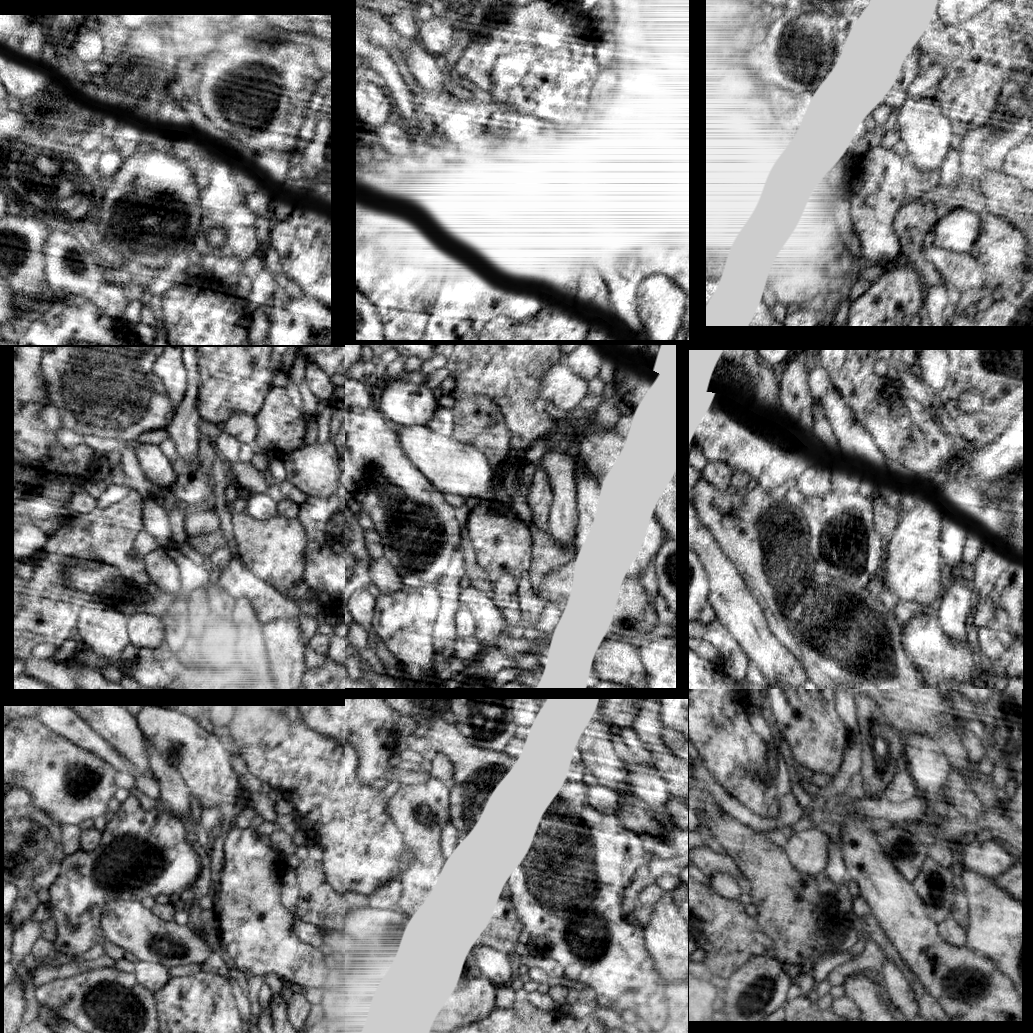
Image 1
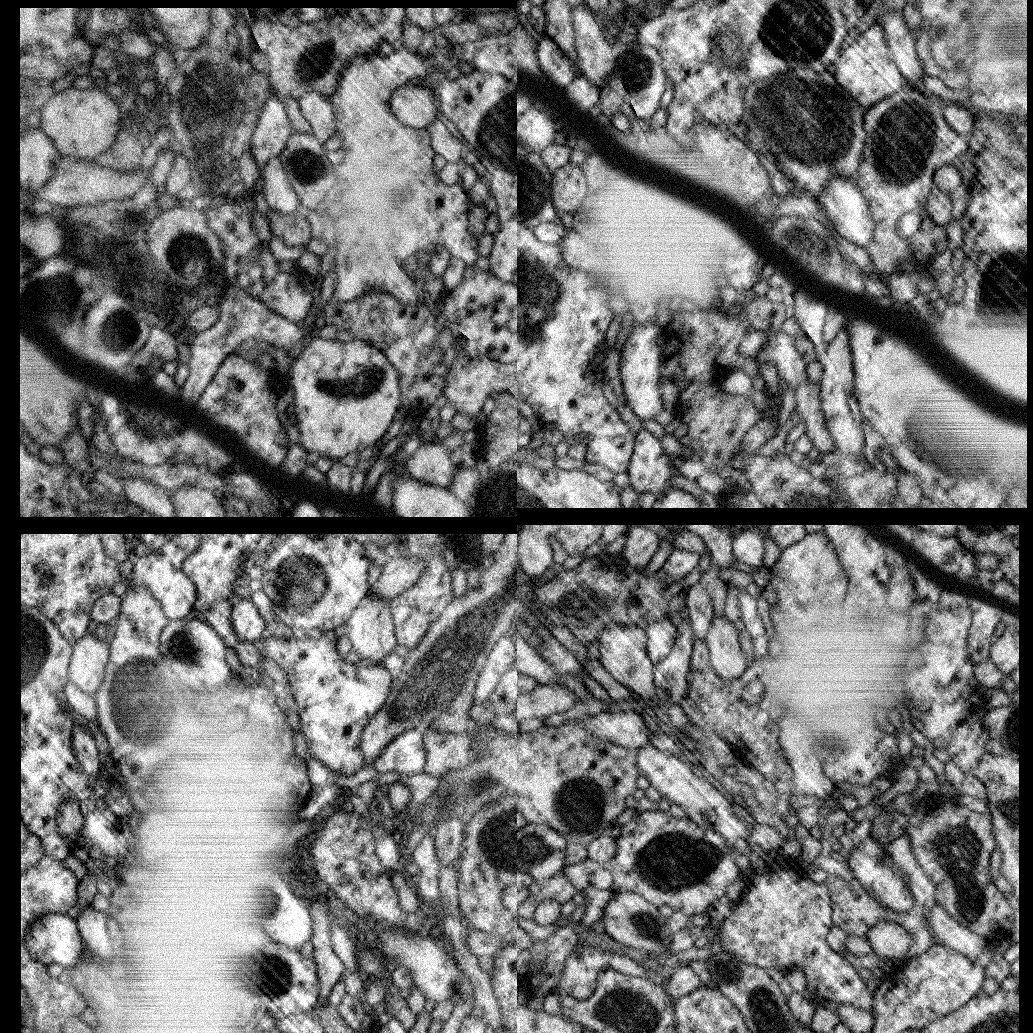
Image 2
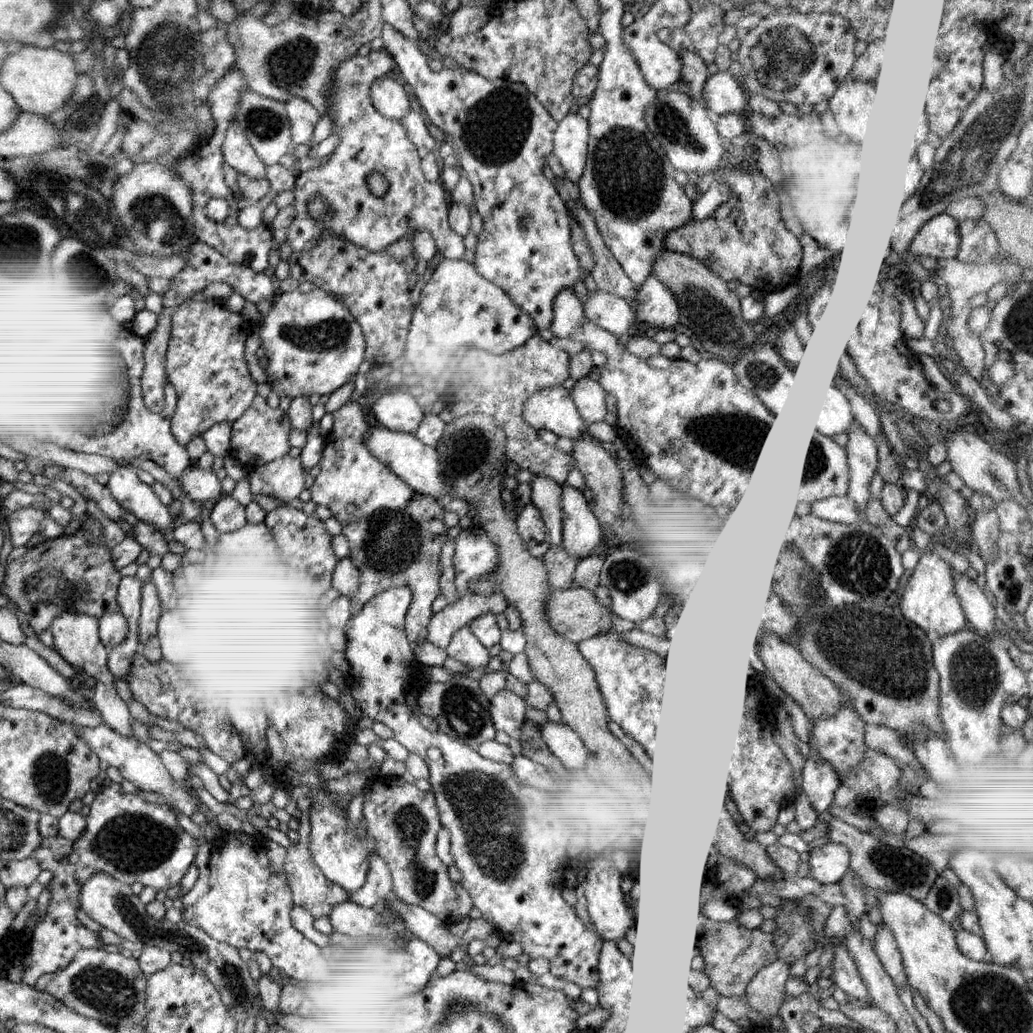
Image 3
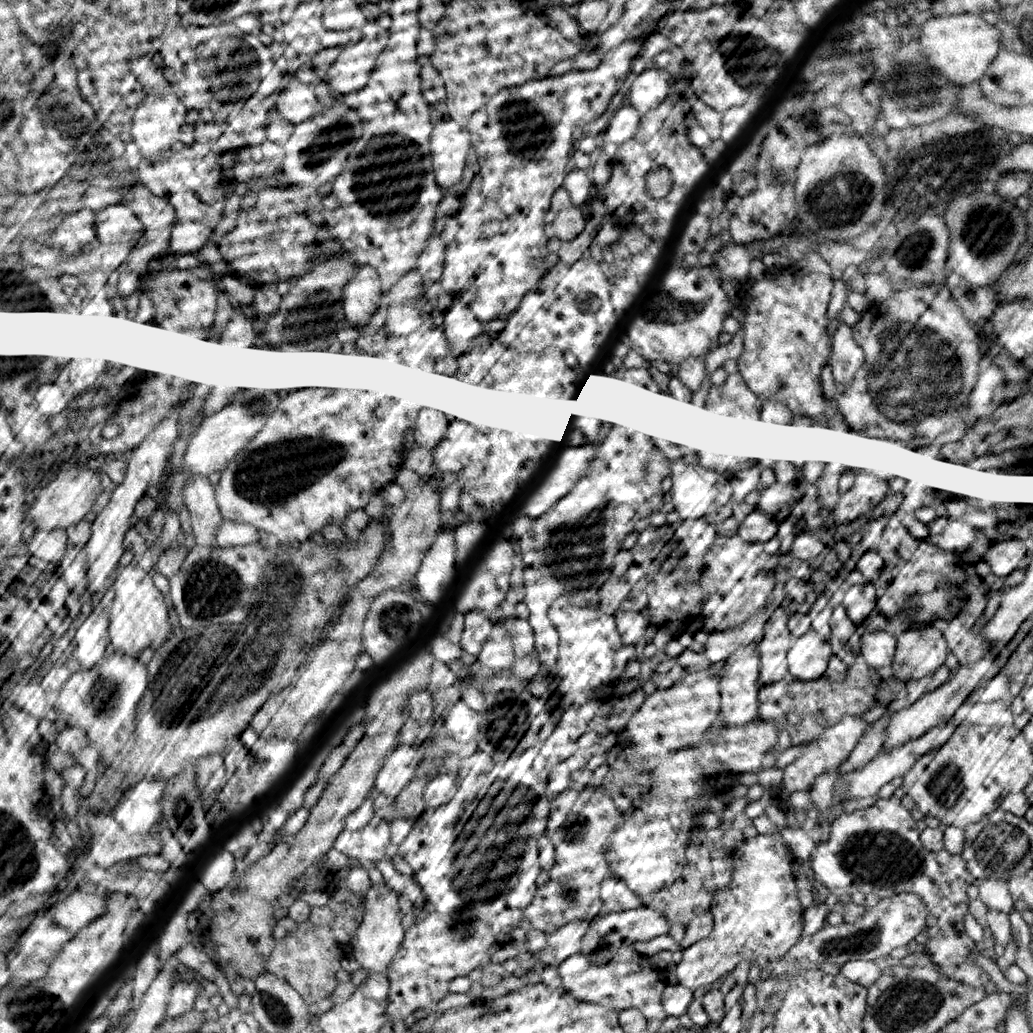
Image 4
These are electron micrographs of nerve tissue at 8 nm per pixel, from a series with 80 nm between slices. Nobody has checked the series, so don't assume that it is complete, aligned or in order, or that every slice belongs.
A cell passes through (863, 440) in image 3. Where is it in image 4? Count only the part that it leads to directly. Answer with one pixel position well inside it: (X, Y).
(199, 493)

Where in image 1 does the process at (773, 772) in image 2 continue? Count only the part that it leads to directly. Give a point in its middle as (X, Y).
(160, 668)

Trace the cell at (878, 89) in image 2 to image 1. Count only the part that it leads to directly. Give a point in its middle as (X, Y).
(913, 560)

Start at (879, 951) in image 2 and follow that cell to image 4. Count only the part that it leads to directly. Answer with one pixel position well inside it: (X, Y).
(612, 932)

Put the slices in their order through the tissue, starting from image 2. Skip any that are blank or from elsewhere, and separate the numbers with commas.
2, 3, 4, 1

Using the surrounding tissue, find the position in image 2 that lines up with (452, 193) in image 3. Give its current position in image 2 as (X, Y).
(475, 200)

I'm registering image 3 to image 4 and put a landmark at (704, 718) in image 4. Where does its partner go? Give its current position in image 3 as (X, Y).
(279, 708)

